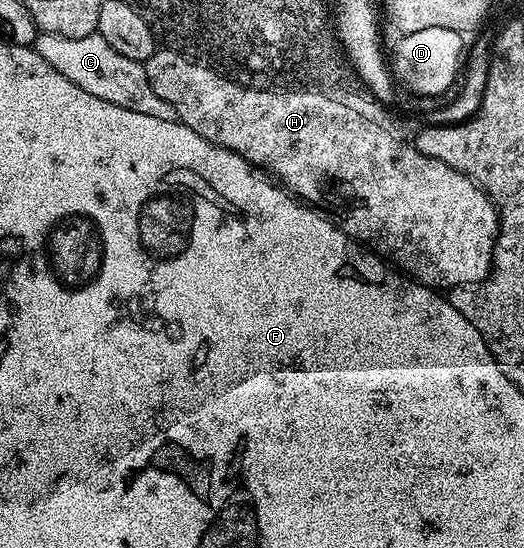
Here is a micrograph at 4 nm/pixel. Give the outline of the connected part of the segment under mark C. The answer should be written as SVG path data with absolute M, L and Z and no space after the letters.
M97 32L90 36L71 38L57 34L37 33L34 48L54 72L62 72L70 84L78 84L78 88L86 88L90 96L98 96L98 100L106 100L110 104L118 104L118 108L130 108L130 112L142 112L146 116L155 116L157 120L177 121L174 108L150 88L150 80L144 71L143 62L130 60L130 56L122 56L122 52L114 52L110 44Z

